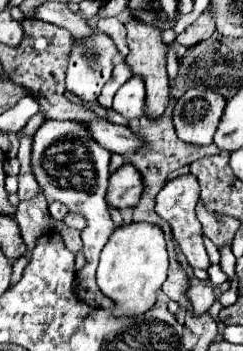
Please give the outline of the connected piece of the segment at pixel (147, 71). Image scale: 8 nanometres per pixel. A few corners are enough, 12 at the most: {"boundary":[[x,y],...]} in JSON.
{"boundary":[[127,21],[125,63],[145,83],[145,115],[169,105],[161,31]]}

